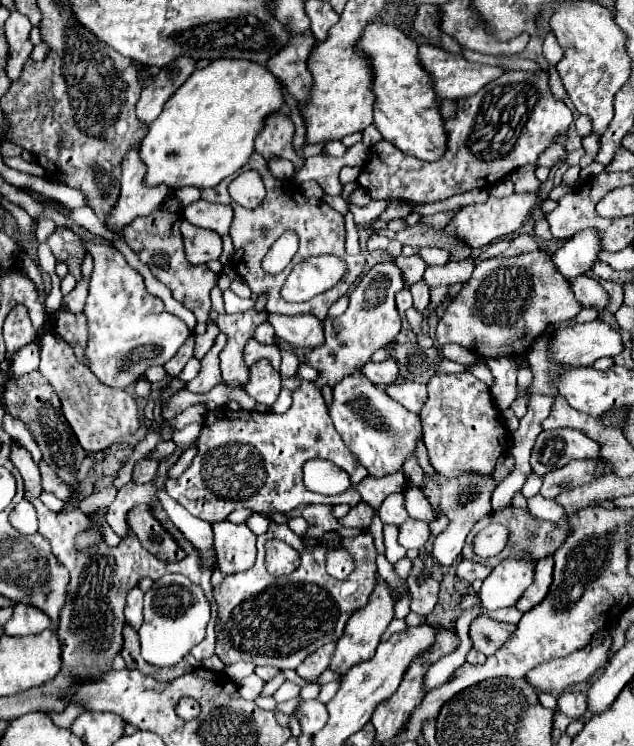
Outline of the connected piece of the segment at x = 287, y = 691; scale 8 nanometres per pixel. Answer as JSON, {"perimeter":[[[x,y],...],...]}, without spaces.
{"perimeter":[[[285,681],[278,689],[277,696],[280,699],[287,700],[295,697],[297,695],[297,690],[298,690],[298,696],[300,696],[300,690],[301,690],[300,686],[297,687],[296,684],[290,681]]]}

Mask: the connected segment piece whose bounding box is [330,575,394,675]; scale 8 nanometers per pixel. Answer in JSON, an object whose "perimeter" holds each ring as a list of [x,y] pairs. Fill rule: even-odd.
{"perimeter":[[[378,575],[376,577],[376,587],[372,591],[372,597],[368,599],[368,605],[364,605],[364,609],[358,609],[358,613],[354,613],[348,619],[348,625],[344,627],[344,635],[336,641],[336,651],[330,663],[330,669],[338,671],[340,675],[344,675],[352,665],[358,665],[360,661],[368,661],[374,657],[374,651],[380,643],[380,637],[384,633],[384,629],[388,627],[388,621],[394,619],[394,597],[392,597],[392,589],[390,585]]]}

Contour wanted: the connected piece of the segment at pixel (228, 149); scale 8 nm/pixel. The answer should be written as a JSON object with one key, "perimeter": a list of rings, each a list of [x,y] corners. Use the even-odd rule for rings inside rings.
{"perimeter":[[[216,59],[204,69],[196,69],[188,81],[166,101],[164,111],[156,121],[148,125],[148,133],[140,143],[140,159],[146,165],[144,185],[156,187],[166,185],[168,189],[182,187],[216,187],[222,179],[234,175],[242,165],[248,163],[254,151],[254,137],[264,125],[264,119],[280,109],[284,103],[278,79],[262,65],[242,59]]]}

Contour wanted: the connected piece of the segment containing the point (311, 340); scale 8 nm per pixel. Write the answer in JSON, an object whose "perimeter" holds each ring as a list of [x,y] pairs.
{"perimeter":[[[268,313],[268,323],[274,327],[276,337],[284,339],[286,343],[302,349],[314,349],[324,343],[322,323],[310,313],[298,313],[284,321],[280,313]]]}

